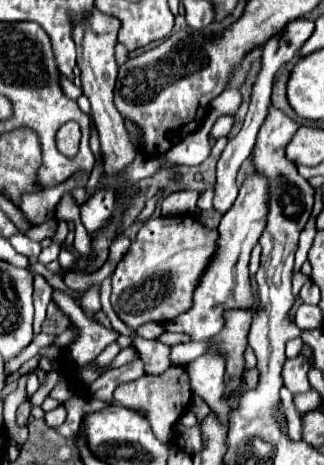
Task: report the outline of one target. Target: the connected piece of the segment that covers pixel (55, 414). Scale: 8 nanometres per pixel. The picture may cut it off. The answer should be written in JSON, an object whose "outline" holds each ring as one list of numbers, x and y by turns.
{"outline":[[59,405,59,407,51,409,49,413,45,413,45,421,51,427,64,423,66,417,67,417,67,411,65,411,65,407,63,407,63,405]]}

